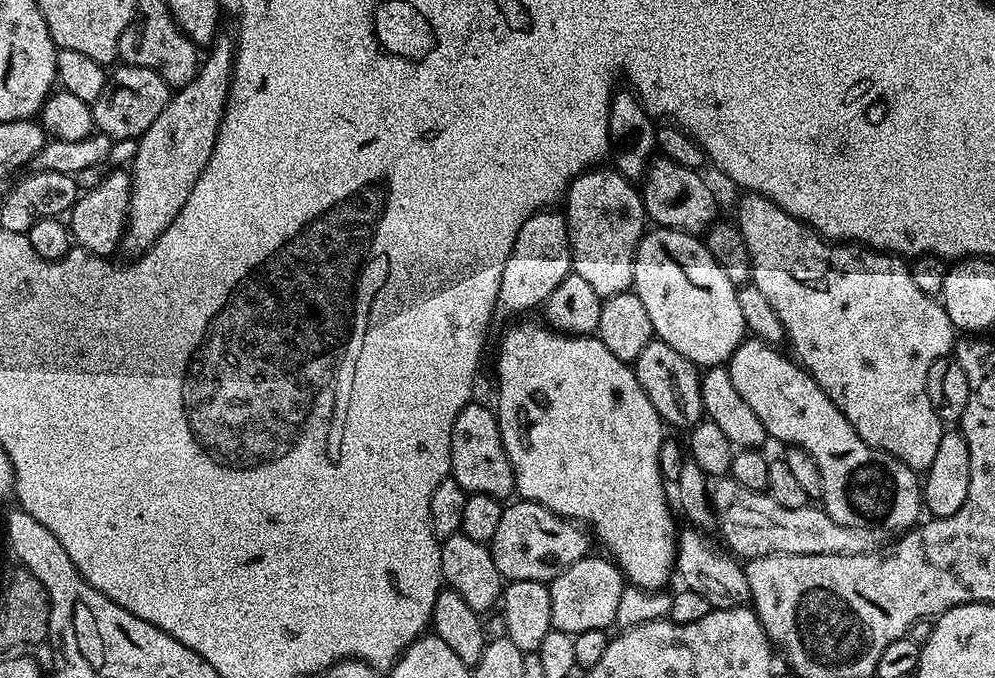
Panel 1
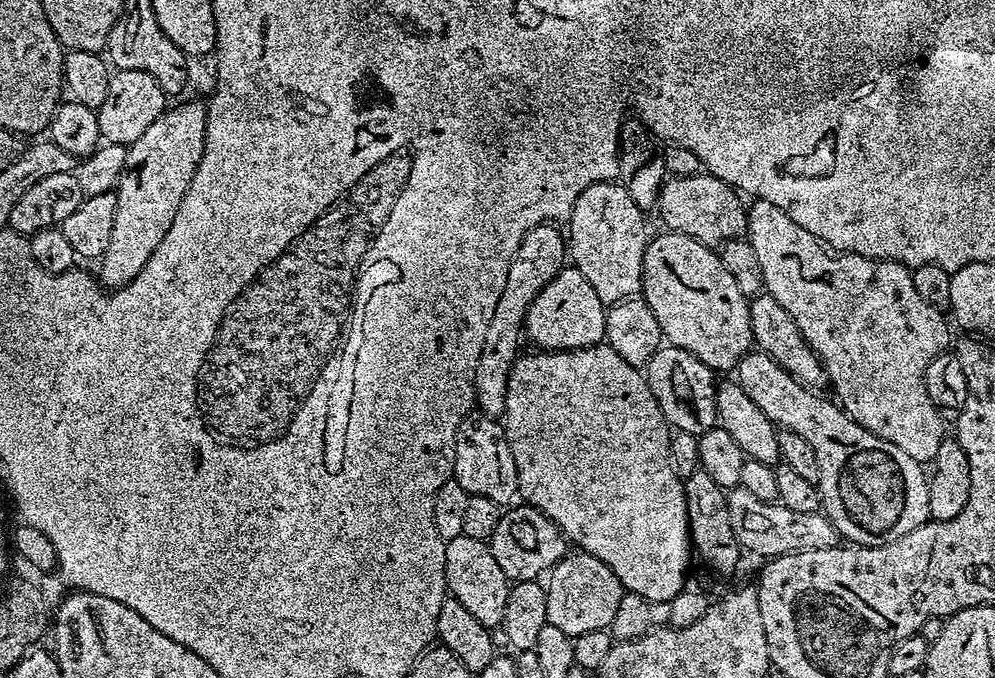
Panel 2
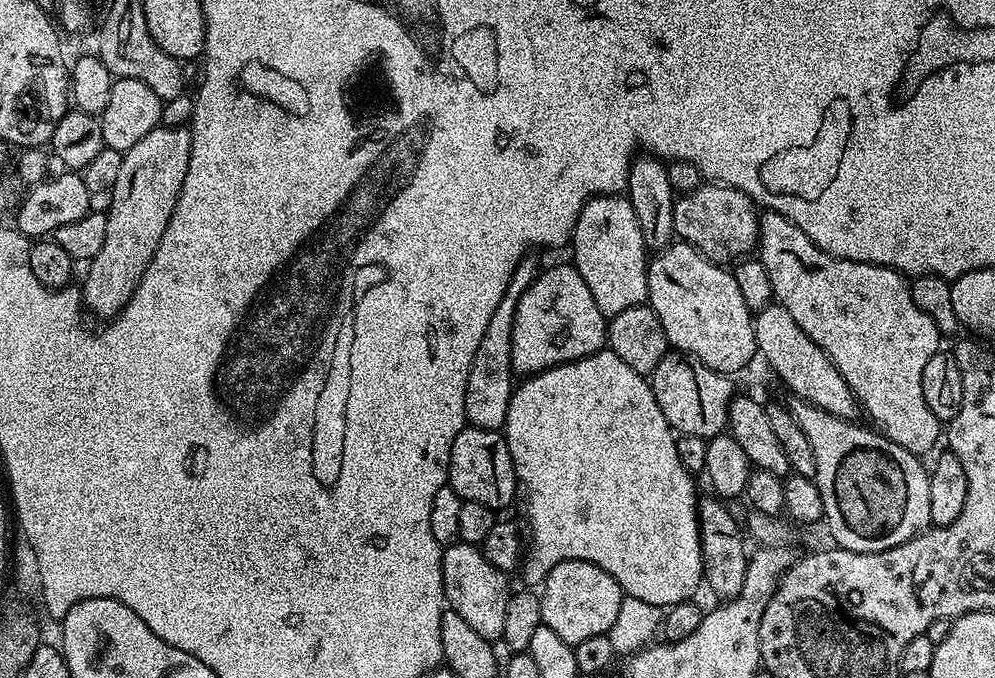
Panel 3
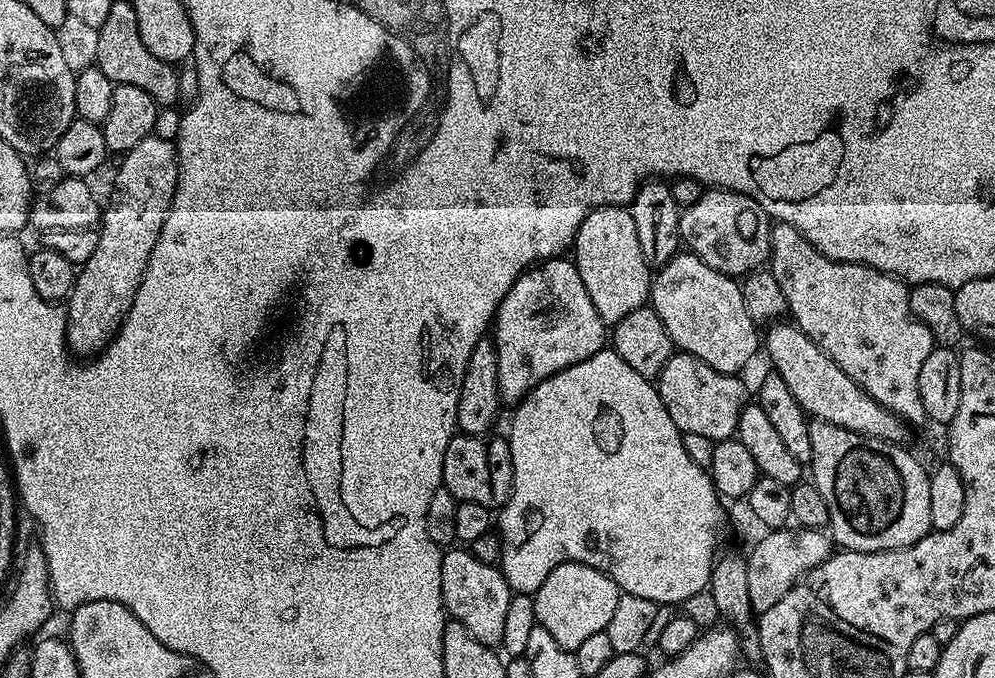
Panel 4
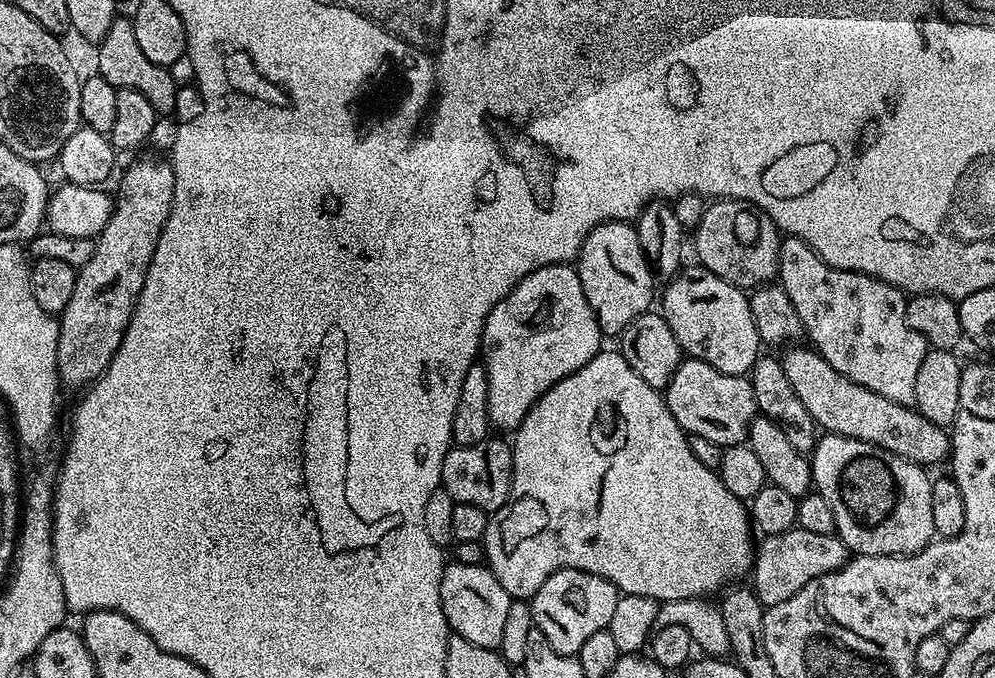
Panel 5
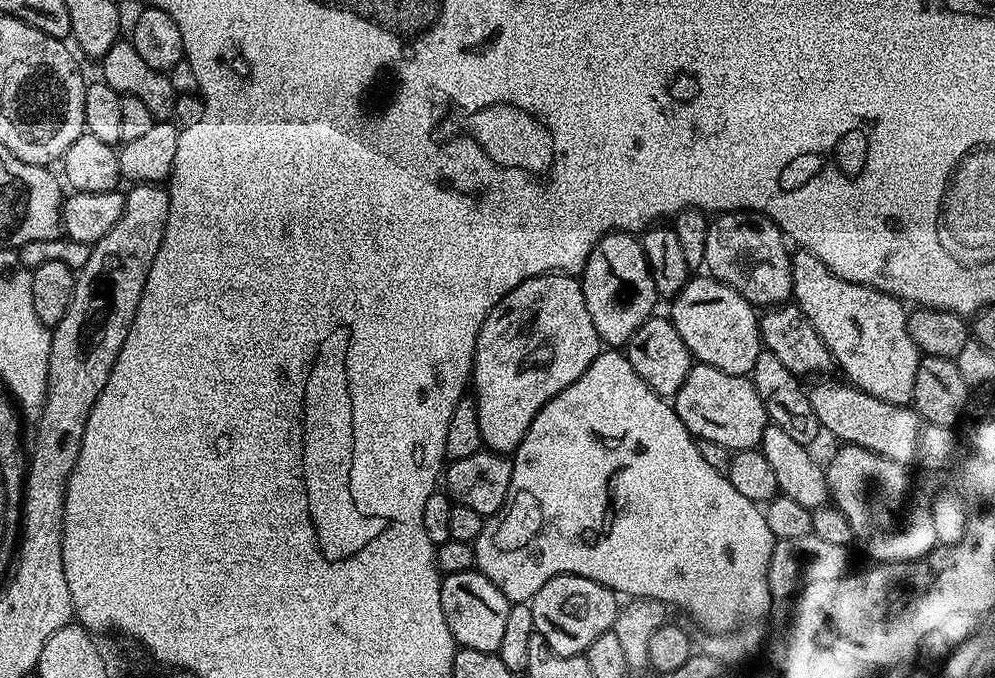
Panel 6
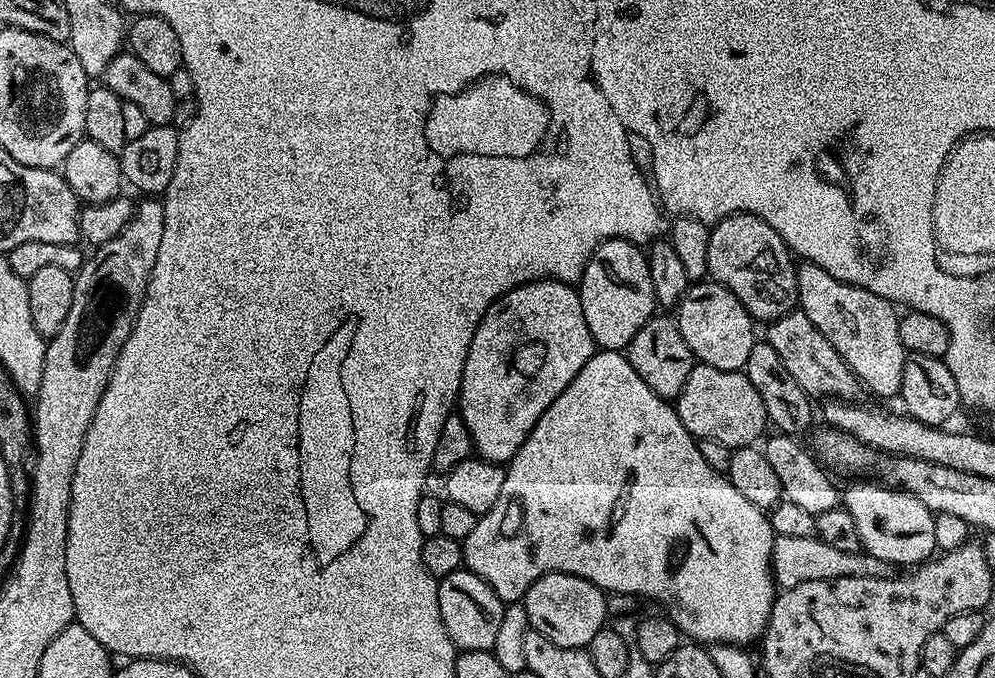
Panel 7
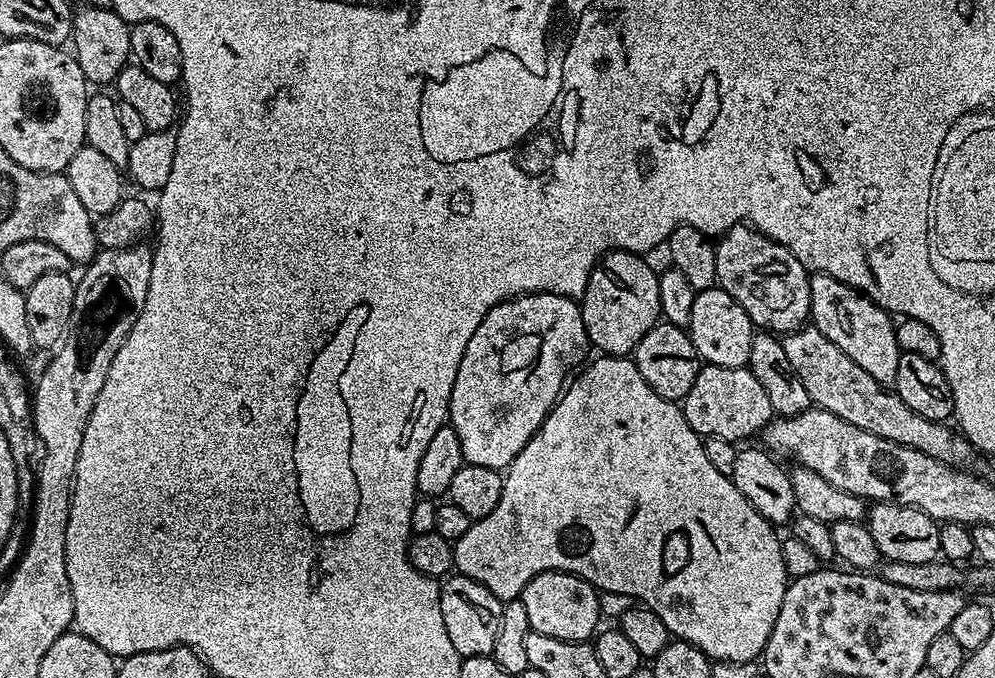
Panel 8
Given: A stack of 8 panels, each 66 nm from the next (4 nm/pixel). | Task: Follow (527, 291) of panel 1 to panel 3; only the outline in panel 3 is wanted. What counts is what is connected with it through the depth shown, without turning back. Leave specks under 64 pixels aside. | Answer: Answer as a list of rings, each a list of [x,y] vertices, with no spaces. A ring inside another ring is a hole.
[[[532,258],[521,260],[514,270],[510,282],[506,286],[506,294],[502,294],[502,302],[494,309],[494,318],[486,325],[486,334],[482,334],[482,342],[478,342],[478,350],[474,350],[474,362],[470,366],[470,374],[466,378],[466,406],[464,419],[471,427],[500,432],[506,422],[506,410],[510,406],[510,398],[514,387],[512,370],[512,323],[514,310],[518,306],[518,298],[535,282],[538,267]]]

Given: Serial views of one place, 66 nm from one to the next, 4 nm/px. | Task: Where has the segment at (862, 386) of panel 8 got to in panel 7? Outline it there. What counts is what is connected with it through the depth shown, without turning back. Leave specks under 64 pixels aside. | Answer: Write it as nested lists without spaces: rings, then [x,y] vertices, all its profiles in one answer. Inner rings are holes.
[[[788,312],[782,318],[771,321],[767,328],[766,343],[778,350],[778,358],[782,358],[786,370],[790,370],[790,378],[797,380],[798,386],[802,386],[808,396],[839,398],[849,402],[857,399],[856,391],[861,391],[862,388],[860,381],[856,379],[850,366],[846,366],[838,350],[834,350],[834,346],[826,342],[822,330],[818,330],[818,326],[814,326],[814,322],[810,322],[804,312]]]

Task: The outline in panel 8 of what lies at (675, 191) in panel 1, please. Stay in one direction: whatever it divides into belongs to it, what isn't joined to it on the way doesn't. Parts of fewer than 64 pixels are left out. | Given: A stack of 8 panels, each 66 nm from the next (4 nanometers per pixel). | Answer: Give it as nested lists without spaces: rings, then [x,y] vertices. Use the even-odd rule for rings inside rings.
[[[745,222],[735,224],[714,244],[716,250],[716,284],[746,310],[757,329],[773,334],[797,332],[809,323],[810,273],[778,242],[761,234]]]

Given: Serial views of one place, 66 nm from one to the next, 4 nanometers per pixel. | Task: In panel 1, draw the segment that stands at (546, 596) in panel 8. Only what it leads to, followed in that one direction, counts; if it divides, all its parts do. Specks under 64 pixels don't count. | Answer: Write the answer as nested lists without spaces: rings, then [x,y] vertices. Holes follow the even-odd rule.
[[[583,556],[581,560],[562,570],[562,574],[558,574],[548,584],[550,614],[555,631],[575,634],[599,628],[608,630],[615,625],[618,601],[624,593],[626,577],[611,559],[600,556]]]

